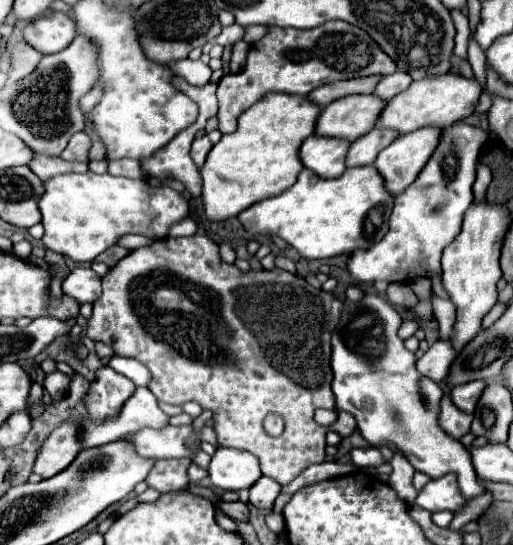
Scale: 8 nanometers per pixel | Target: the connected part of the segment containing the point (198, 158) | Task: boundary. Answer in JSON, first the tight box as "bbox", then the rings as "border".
{"bbox":[191,136,213,168],"border":[[[201,136],[201,138],[197,138],[193,142],[193,146],[191,146],[191,158],[193,158],[193,162],[199,168],[203,166],[203,162],[205,162],[205,158],[207,158],[207,154],[209,154],[211,148],[213,148],[213,144],[211,144],[211,140],[207,136]]]}

